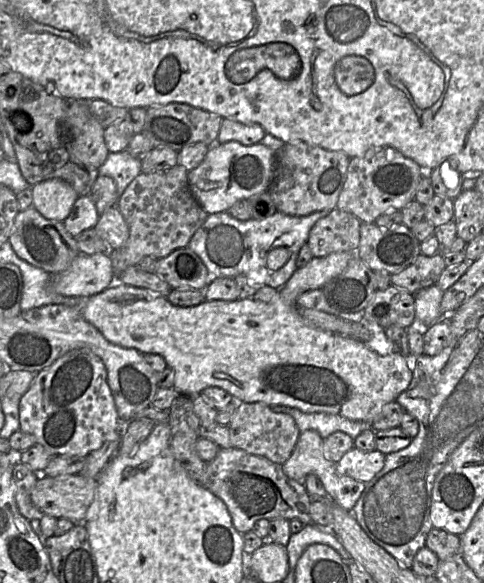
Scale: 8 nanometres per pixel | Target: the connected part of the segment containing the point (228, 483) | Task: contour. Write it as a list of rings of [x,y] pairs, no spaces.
[[[220,448],[216,457],[207,462],[203,487],[225,504],[233,527],[242,535],[252,531],[255,522],[261,519],[297,519],[304,525],[313,524],[309,513],[311,499],[304,485],[288,478],[282,465],[241,449]]]

